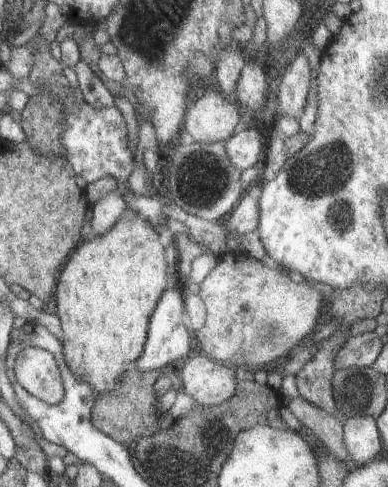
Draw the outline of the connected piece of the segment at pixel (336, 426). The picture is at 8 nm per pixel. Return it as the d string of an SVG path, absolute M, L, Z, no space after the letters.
M301 397L291 401L287 407L317 437L317 441L327 447L331 456L340 462L350 463L350 455L344 444L344 419L327 413Z

